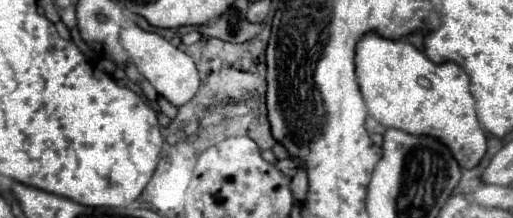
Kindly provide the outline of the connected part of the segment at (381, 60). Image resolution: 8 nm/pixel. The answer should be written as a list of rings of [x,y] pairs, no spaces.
[[[368,33],[360,39],[356,47],[356,77],[358,77],[358,85],[362,91],[364,103],[368,107],[368,113],[376,121],[380,121],[384,127],[394,127],[410,135],[432,135],[434,139],[440,139],[452,151],[460,167],[466,167],[466,169],[474,169],[484,157],[486,133],[480,127],[476,117],[476,107],[474,107],[476,101],[470,93],[470,79],[460,65],[452,61],[436,65],[408,41],[392,41],[376,33]]]

